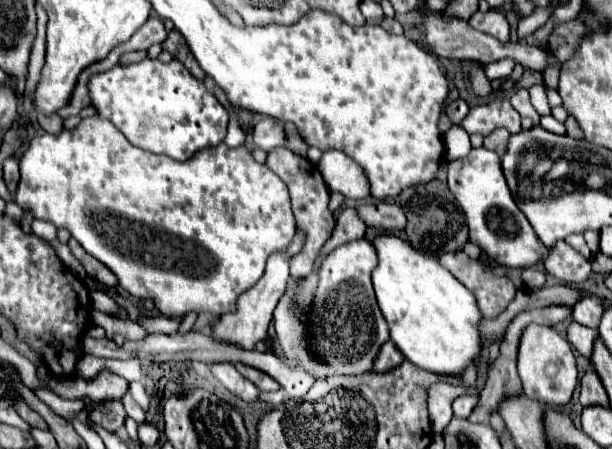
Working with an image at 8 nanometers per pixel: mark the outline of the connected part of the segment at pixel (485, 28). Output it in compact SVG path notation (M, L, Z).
M488 10L488 12L476 12L468 24L484 34L490 34L502 42L510 40L510 26L504 14L500 14L500 10Z

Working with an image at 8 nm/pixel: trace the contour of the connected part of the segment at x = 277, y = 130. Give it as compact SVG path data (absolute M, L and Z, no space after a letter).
M264 116L254 124L252 138L254 138L254 144L266 152L280 148L280 146L286 146L286 142L288 142L282 122L276 122L270 116Z

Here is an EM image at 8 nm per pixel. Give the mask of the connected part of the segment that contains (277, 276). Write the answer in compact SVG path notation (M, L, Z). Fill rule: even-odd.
M296 230L296 236L292 240L292 244L288 246L288 250L280 252L280 254L272 254L266 262L266 270L264 276L256 282L256 286L252 286L250 290L246 290L240 300L238 300L238 310L234 314L224 314L220 316L220 320L212 326L212 338L218 342L228 342L234 346L242 346L244 350L254 350L256 342L264 340L268 334L268 326L272 322L272 312L278 304L278 298L284 294L286 290L286 282L290 280L290 272L288 272L288 258L292 254L296 254L302 248L304 242L304 234L300 230Z

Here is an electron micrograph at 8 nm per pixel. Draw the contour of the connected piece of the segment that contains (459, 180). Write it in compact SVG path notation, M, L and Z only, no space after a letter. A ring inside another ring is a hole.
M472 148L466 160L448 162L448 188L464 210L470 242L478 244L492 262L508 268L524 270L544 262L544 258L550 254L552 248L544 246L538 240L528 218L516 206L510 188L506 184L506 178L502 174L500 158L494 152L486 148ZM494 226L502 226L502 228L494 228ZM504 226L516 226L516 230L508 234Z

